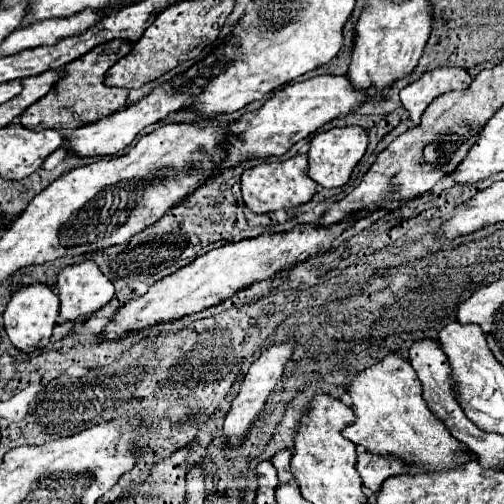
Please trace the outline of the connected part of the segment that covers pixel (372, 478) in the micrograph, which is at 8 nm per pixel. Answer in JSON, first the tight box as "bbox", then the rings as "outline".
{"bbox":[357,452,407,492],"outline":[[[361,452],[357,458],[357,470],[363,478],[367,492],[379,492],[381,484],[389,476],[405,474],[407,466],[397,456],[377,456],[375,452]]]}

